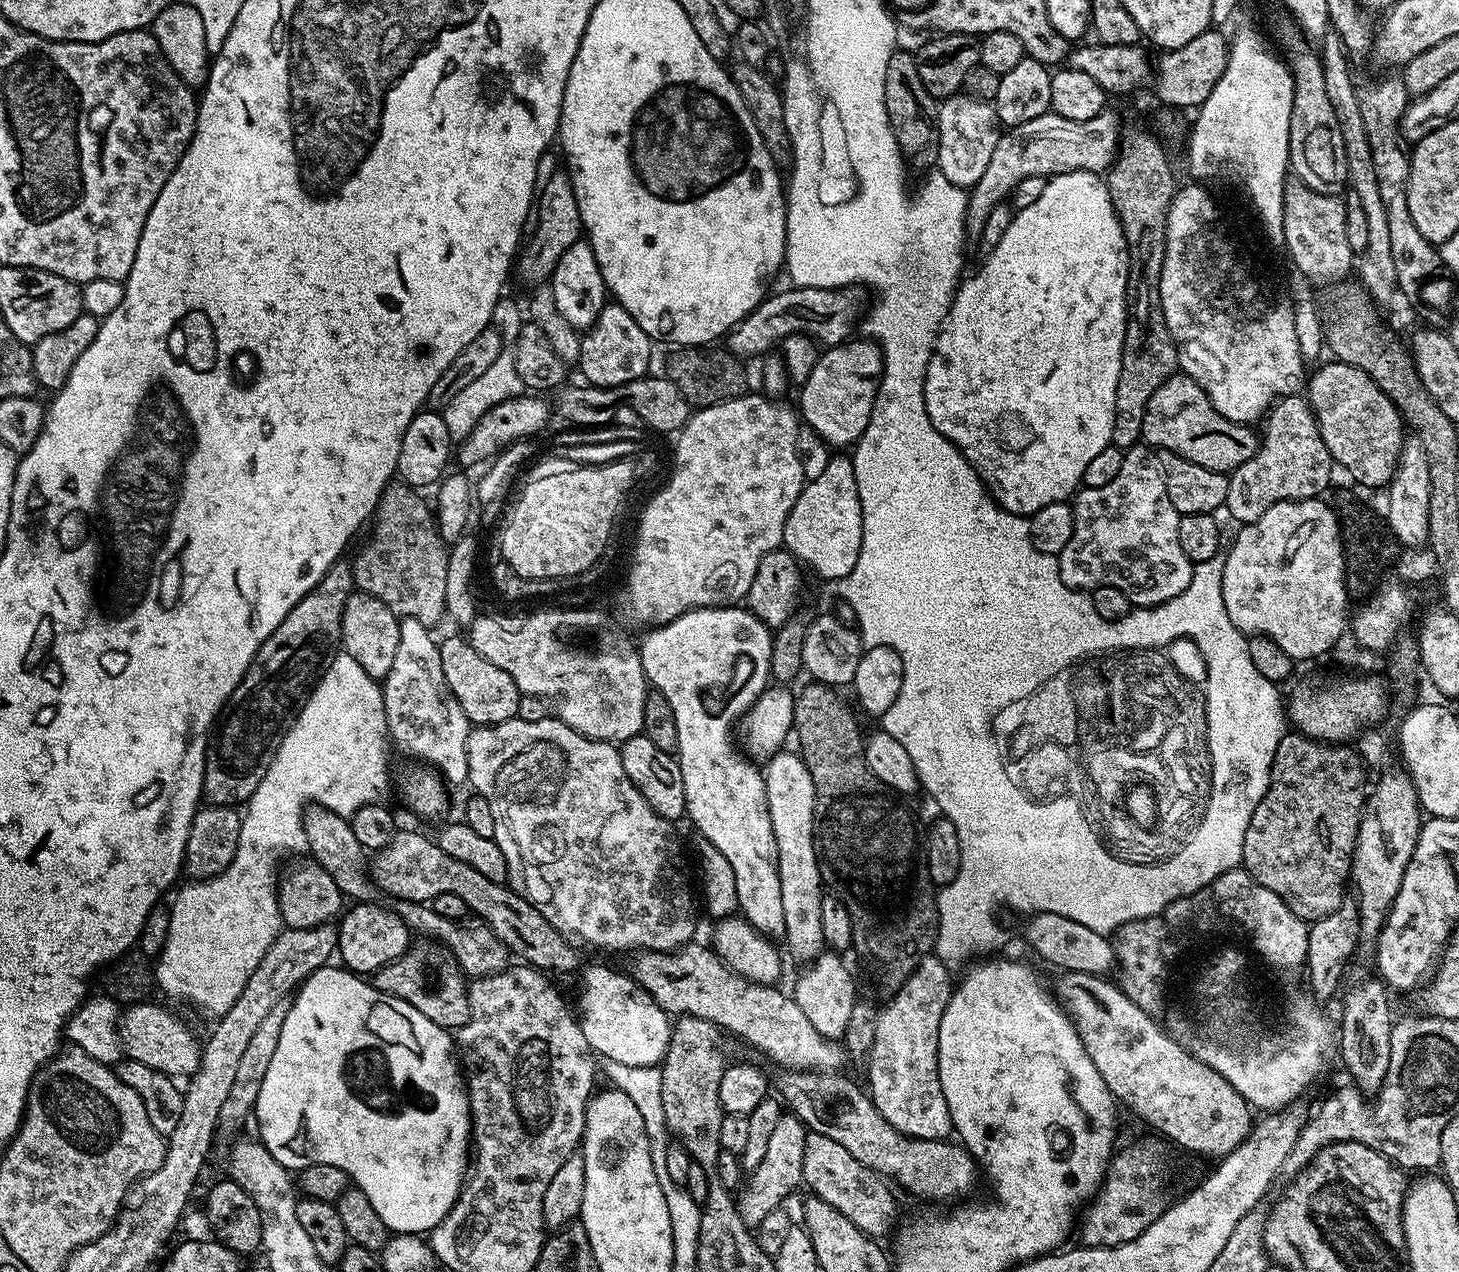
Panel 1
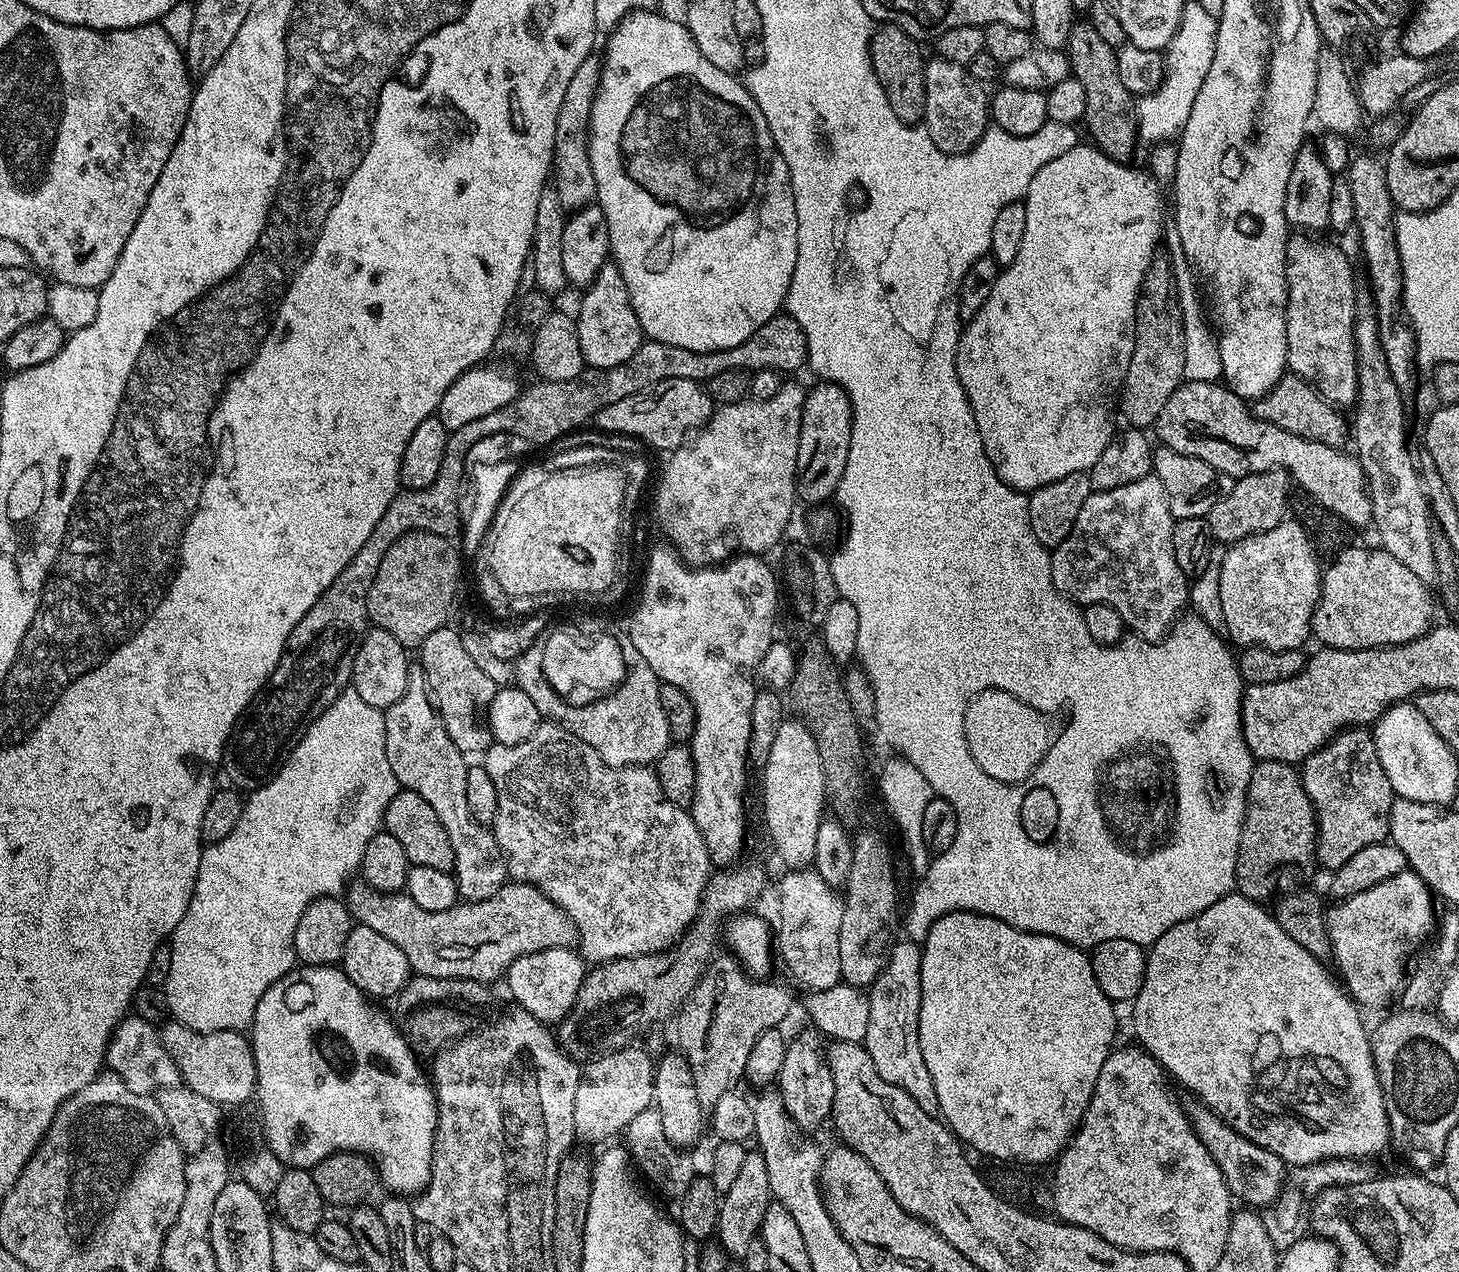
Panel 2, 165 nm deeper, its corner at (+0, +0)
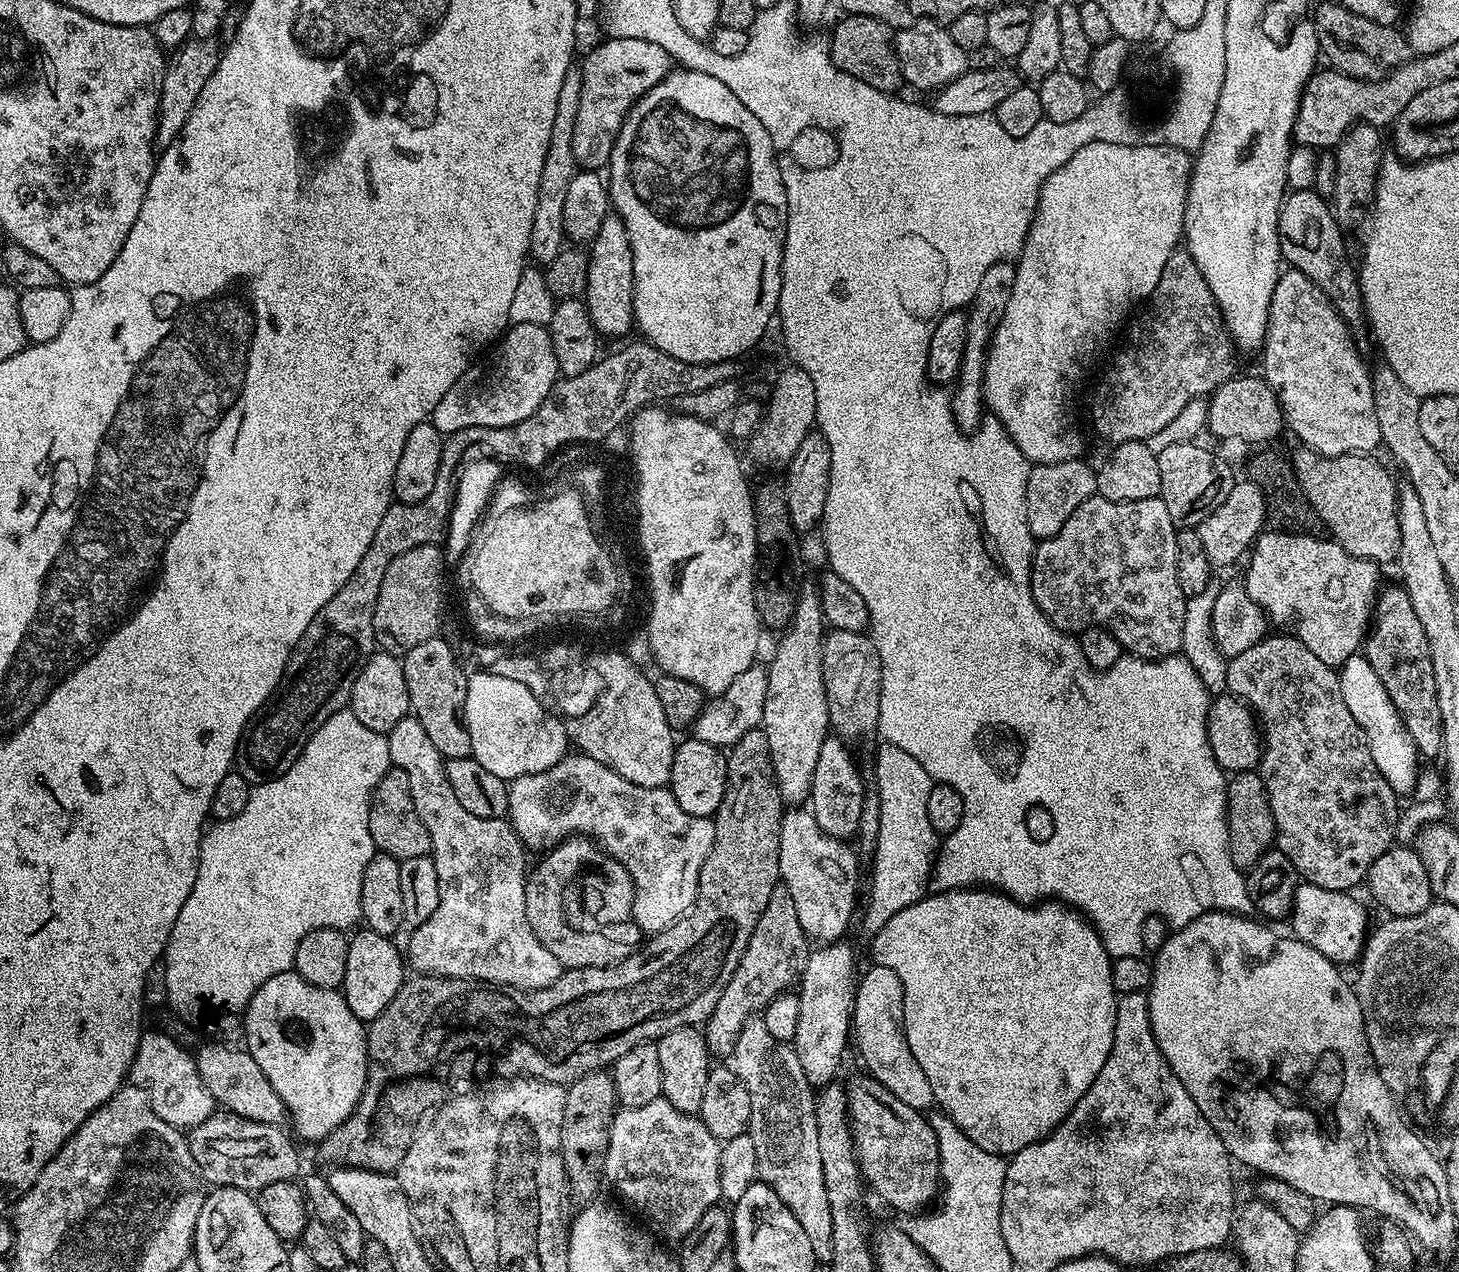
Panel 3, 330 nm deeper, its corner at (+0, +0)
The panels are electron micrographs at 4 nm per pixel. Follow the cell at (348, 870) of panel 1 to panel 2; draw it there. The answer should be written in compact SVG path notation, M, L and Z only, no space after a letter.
M363 882L356 883L346 892L346 903L353 921L362 926L370 926L370 930L378 930L382 938L390 938L390 942L394 942L394 946L398 946L398 950L406 954L409 969L418 976L473 980L479 984L491 985L492 980L498 979L499 976L501 979L518 958L551 948L572 948L578 940L576 928L568 915L541 892L535 893L536 900L493 898L457 902L450 910L422 910L422 906L418 906L414 898L410 898L404 892L379 892Z

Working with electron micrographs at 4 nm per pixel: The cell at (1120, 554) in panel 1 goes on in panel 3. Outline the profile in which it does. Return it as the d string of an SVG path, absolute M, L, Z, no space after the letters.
M1100 495L1091 496L1070 518L1066 518L1066 526L1058 530L1050 538L1039 541L1032 553L1032 593L1034 602L1046 614L1046 618L1055 628L1069 634L1079 634L1085 628L1104 628L1114 638L1118 638L1121 649L1125 653L1140 656L1144 660L1159 660L1161 656L1174 656L1180 652L1182 642L1182 618L1186 614L1186 597L1182 594L1182 586L1178 586L1178 574L1176 573L1176 534L1178 525L1170 518L1166 511L1166 502L1159 496L1154 498L1142 498L1138 502L1114 502Z

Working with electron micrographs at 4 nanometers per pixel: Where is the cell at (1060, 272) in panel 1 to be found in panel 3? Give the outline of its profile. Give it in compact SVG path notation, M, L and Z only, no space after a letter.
M1090 142L1090 146L1082 146L1082 150L1078 150L1078 154L1074 154L1074 158L1070 158L1070 162L1066 162L1062 166L1058 166L1058 170L1054 170L1054 174L1050 174L1050 178L1046 178L1046 182L1040 191L1038 198L1038 206L1036 207L1036 216L1032 220L1032 225L1028 231L1028 237L1024 243L1024 247L1020 249L1018 259L1015 261L1016 277L1014 278L1014 291L1010 293L1010 302L1006 302L1006 314L1002 314L1002 322L998 322L998 326L992 335L992 342L988 345L988 357L984 363L984 402L989 413L993 412L997 416L999 427L1006 430L1006 434L1014 442L1016 449L1022 450L1023 456L1027 458L1033 465L1038 464L1053 464L1054 462L1066 462L1067 460L1079 460L1085 454L1084 452L1084 436L1080 433L1080 428L1076 425L1076 408L1072 405L1072 399L1076 396L1076 391L1080 388L1080 383L1084 380L1084 371L1091 366L1096 360L1096 355L1104 348L1104 343L1111 338L1116 332L1116 327L1123 322L1128 316L1128 311L1135 306L1136 303L1147 301L1152 295L1154 286L1158 286L1158 278L1162 278L1162 269L1166 267L1166 262L1170 262L1170 254L1178 251L1182 244L1184 235L1184 215L1186 214L1186 198L1188 197L1188 187L1190 186L1190 178L1192 177L1192 162L1193 157L1189 153L1178 150L1174 146L1166 146L1165 144L1115 144L1114 142Z

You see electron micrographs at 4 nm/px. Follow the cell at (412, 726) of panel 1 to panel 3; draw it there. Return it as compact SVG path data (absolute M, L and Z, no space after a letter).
M409 714L394 730L387 733L390 758L395 767L406 770L410 794L418 810L418 818L426 826L432 843L431 858L438 870L438 907L418 927L411 929L412 937L406 948L406 964L413 973L425 976L453 976L463 980L485 980L491 984L509 984L515 988L550 986L561 974L562 965L532 932L527 921L524 883L526 849L516 837L507 819L478 818L458 803L446 778L445 759L438 746L430 742L422 722Z

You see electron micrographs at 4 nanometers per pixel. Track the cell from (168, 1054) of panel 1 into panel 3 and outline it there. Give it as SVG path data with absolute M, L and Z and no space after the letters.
M203 1044L194 1052L198 1074L221 1109L263 1124L280 1126L289 1119L288 1107L282 1102L282 1098L278 1098L278 1090L270 1086L270 1078L262 1074L262 1066L254 1062L247 1050L243 1047L231 1048L228 1044Z

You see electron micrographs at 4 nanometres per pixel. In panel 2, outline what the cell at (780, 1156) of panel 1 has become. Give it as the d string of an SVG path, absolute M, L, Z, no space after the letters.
M808 1026L805 1032L800 1032L788 1040L778 1091L797 1129L816 1128L819 1124L829 1123L834 1106L834 1074L830 1074L825 1037L821 1036L815 1027Z

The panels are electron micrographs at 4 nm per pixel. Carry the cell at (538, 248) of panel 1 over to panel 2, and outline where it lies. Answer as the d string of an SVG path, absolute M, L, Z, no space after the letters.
M599 55L587 56L582 66L578 66L574 78L570 78L566 86L566 94L562 97L562 106L558 106L556 145L552 151L550 178L558 194L558 202L562 202L564 211L568 214L576 212L579 208L585 208L596 199L594 166L590 166L590 154L588 153L588 127L594 98L598 94L600 85L601 67L602 60Z

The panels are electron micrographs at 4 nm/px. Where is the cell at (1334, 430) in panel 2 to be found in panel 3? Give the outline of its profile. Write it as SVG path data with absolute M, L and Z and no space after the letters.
M1237 374L1212 393L1208 400L1207 431L1222 442L1226 436L1244 436L1244 439L1264 439L1264 436L1279 437L1285 431L1284 415L1275 394L1259 375Z

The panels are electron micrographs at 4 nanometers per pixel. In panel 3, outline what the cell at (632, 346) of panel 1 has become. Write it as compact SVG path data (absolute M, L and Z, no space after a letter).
M609 214L602 218L602 226L598 226L598 234L590 241L587 254L588 273L582 299L588 307L590 322L594 322L601 337L624 336L634 328L634 254L620 216Z

